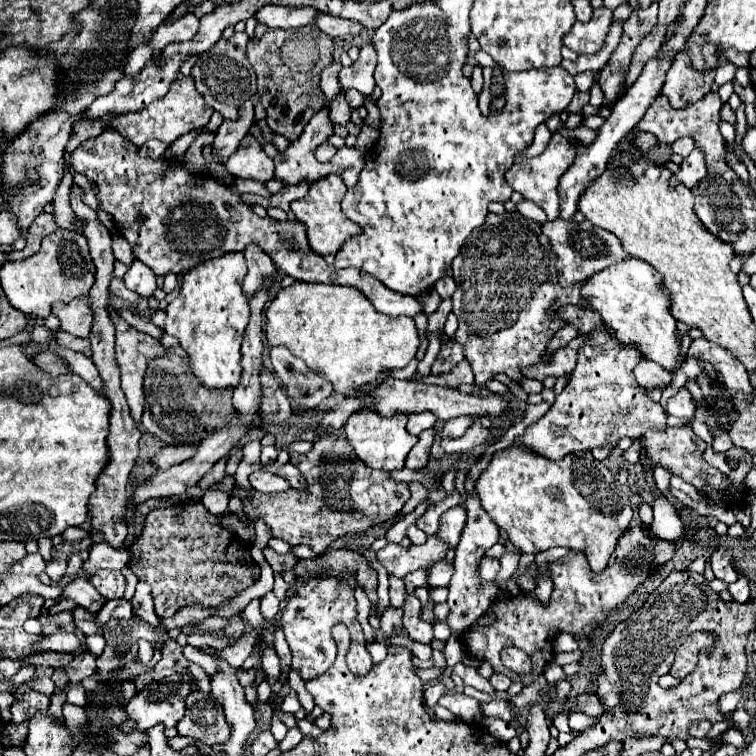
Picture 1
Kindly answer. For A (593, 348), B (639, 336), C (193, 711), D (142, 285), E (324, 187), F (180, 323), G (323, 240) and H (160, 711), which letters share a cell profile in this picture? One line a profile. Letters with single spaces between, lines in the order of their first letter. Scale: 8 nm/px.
A
B
C
D
E G
F
H

